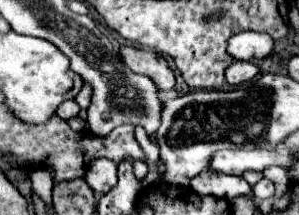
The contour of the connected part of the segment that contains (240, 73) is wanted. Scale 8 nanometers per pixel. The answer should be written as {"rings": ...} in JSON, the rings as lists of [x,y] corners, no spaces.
{"rings":[[[232,62],[226,68],[226,82],[232,86],[238,86],[242,82],[248,82],[258,76],[258,66],[254,62]]]}

